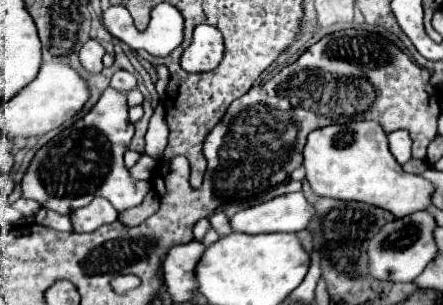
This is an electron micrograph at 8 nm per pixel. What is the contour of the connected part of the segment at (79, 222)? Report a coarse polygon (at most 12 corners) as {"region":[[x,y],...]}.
{"region":[[105,198],[69,214],[75,232],[115,222],[119,212]]}

